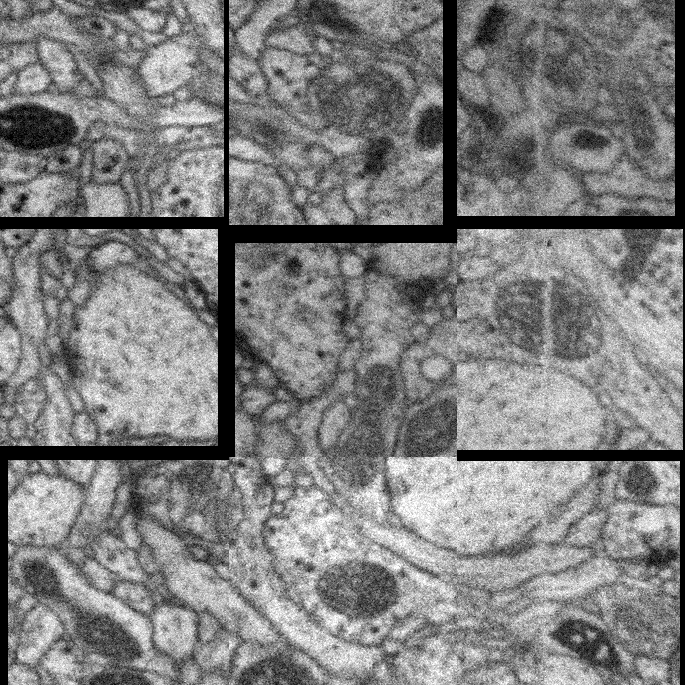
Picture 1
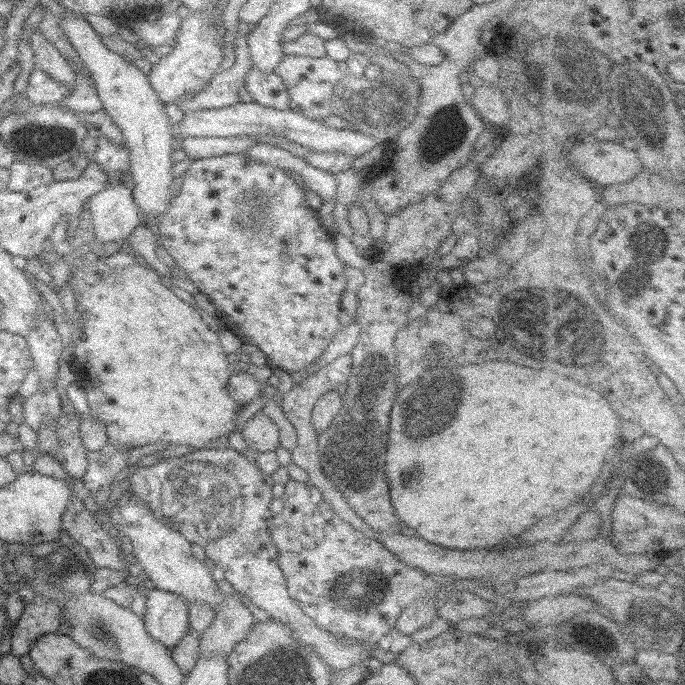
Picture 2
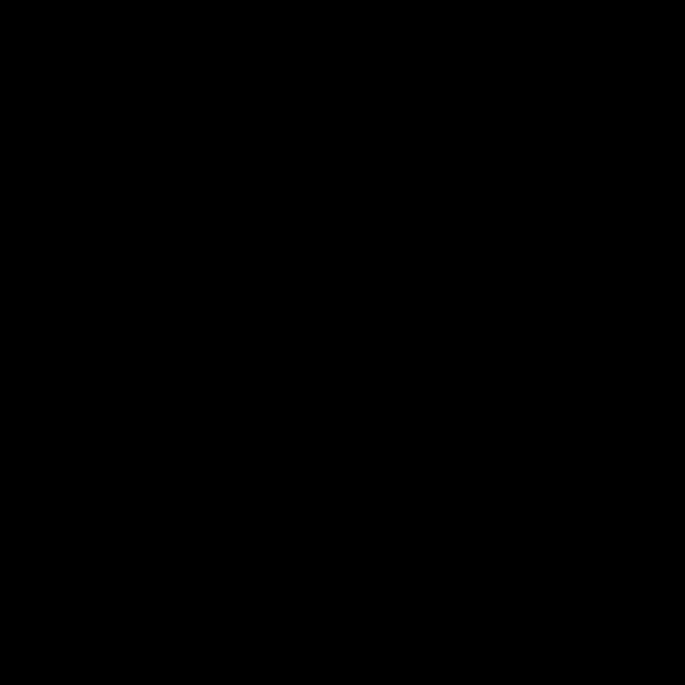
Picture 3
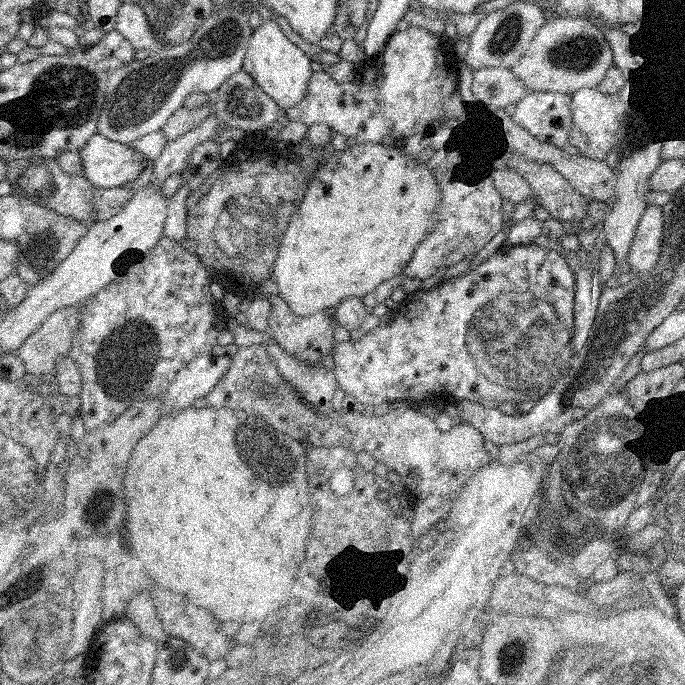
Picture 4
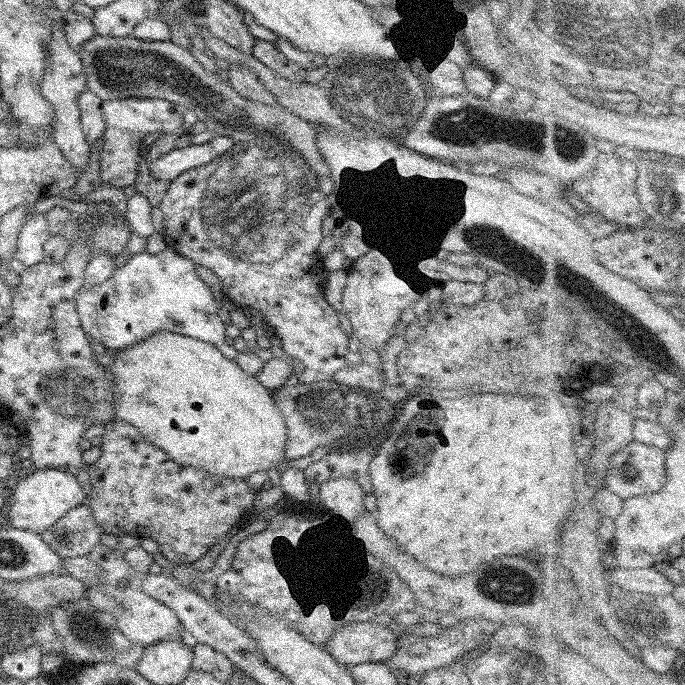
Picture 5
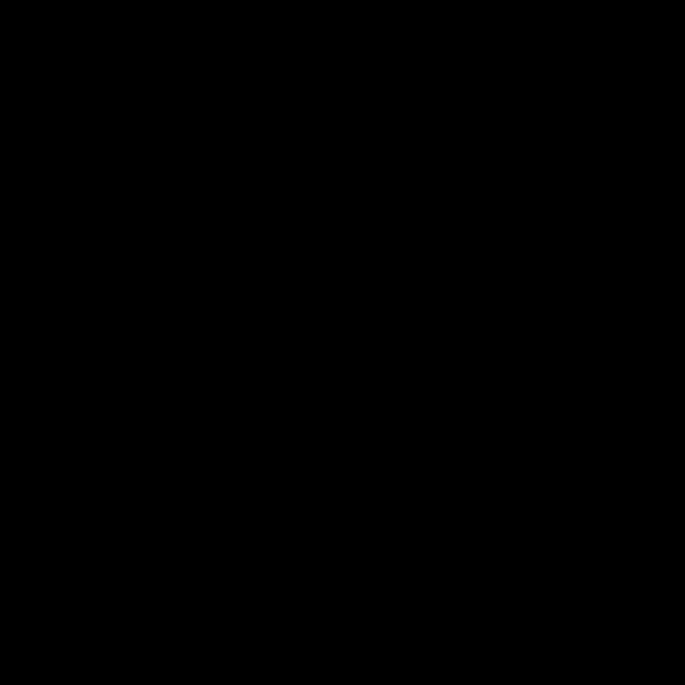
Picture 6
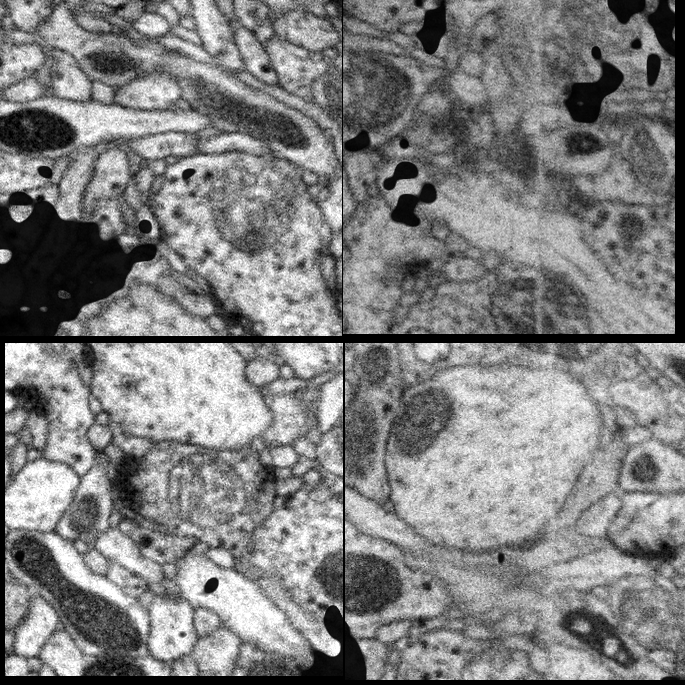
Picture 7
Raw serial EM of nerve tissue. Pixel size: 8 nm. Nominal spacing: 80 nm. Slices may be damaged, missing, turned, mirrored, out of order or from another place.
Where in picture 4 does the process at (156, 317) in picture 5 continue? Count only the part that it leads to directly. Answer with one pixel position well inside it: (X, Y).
(470, 213)

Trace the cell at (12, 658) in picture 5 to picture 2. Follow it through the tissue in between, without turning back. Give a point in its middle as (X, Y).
(44, 615)

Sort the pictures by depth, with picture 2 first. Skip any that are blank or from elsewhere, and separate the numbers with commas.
2, 1, 7, 4, 5

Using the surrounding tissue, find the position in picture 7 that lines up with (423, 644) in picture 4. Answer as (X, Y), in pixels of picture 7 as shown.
(560, 229)

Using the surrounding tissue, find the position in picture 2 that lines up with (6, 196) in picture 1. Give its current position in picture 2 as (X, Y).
(11, 208)

